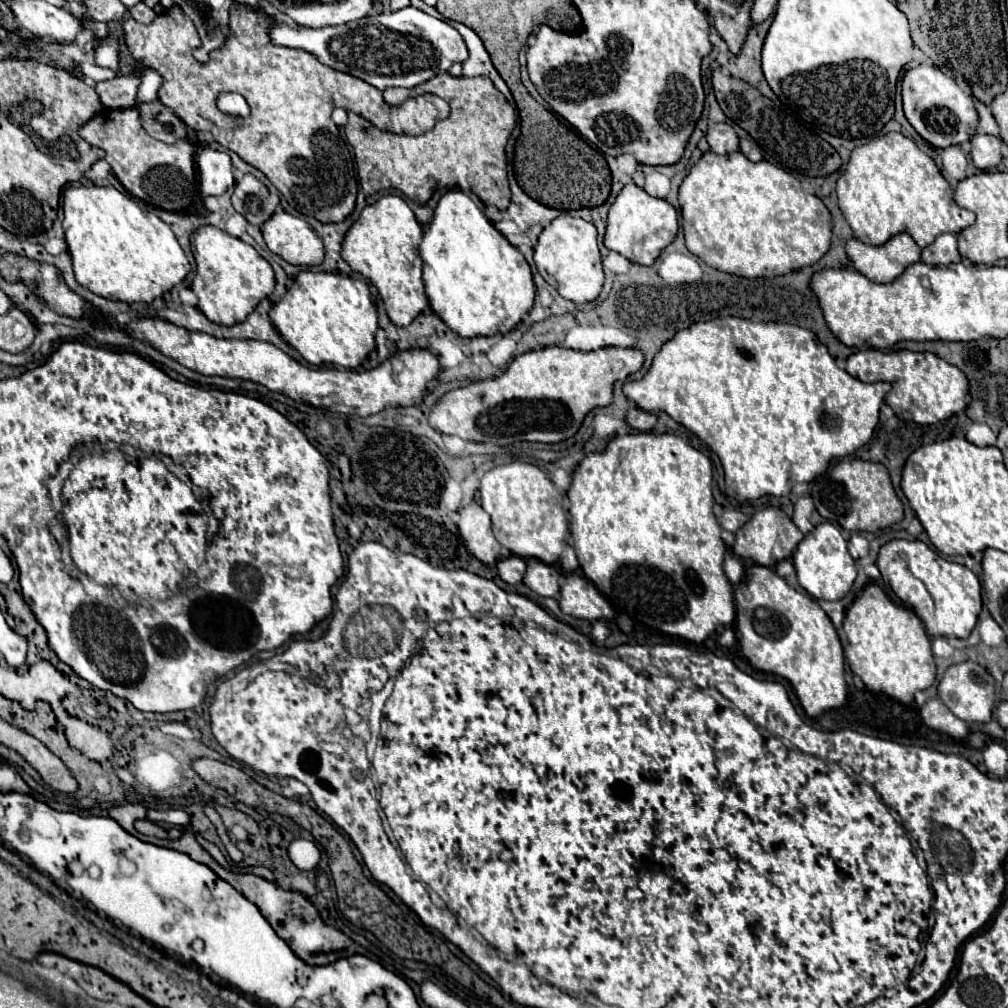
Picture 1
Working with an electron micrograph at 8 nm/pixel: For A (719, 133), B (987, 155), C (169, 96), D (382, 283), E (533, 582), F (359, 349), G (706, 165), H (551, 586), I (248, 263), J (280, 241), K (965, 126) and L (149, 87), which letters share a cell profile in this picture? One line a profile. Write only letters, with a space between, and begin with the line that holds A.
A
B
C
D
E H
F
G
I
J
K
L

